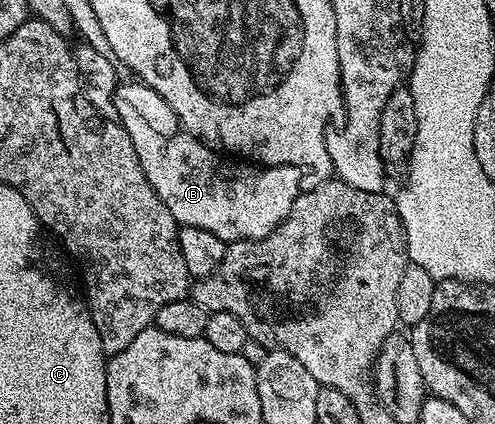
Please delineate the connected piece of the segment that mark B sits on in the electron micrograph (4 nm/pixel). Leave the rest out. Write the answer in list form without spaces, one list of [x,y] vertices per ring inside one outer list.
[[[121,97],[116,104],[117,119],[131,137],[135,153],[139,153],[139,165],[143,165],[147,181],[181,227],[207,229],[227,245],[238,239],[266,239],[289,216],[291,205],[302,194],[302,172],[295,167],[250,165],[226,157],[188,133],[164,135],[149,124],[150,116],[133,99]]]

